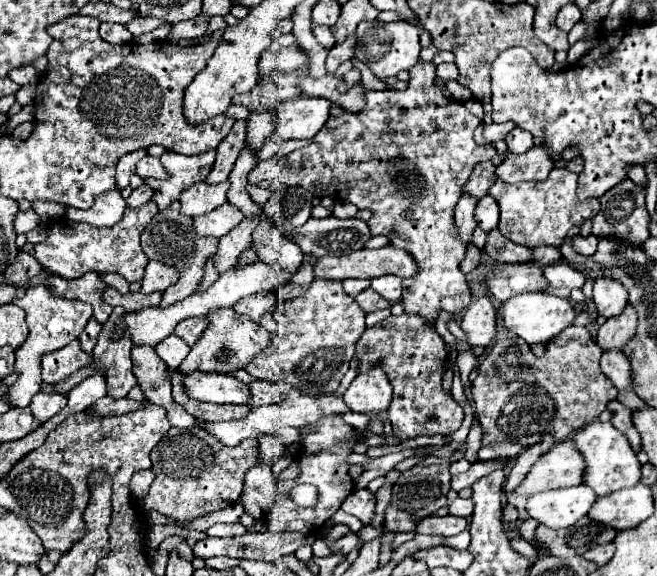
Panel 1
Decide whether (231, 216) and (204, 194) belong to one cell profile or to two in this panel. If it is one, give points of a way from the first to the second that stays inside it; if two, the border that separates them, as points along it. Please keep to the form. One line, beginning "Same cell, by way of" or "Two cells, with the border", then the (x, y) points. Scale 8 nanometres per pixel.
Two cells, with the border (193, 218), (210, 213), (224, 205), (227, 201)

